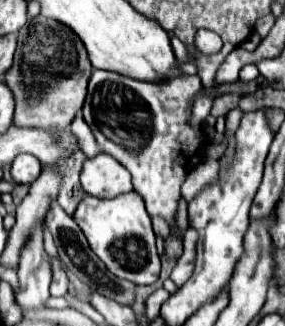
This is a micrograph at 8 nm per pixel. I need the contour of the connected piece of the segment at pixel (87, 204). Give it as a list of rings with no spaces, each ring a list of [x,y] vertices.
[[[129,191],[113,199],[97,199],[93,195],[85,195],[77,205],[73,219],[87,237],[93,253],[105,263],[109,271],[113,271],[113,275],[129,279],[135,285],[151,285],[157,281],[161,259],[155,249],[151,217],[147,215],[139,193]]]

